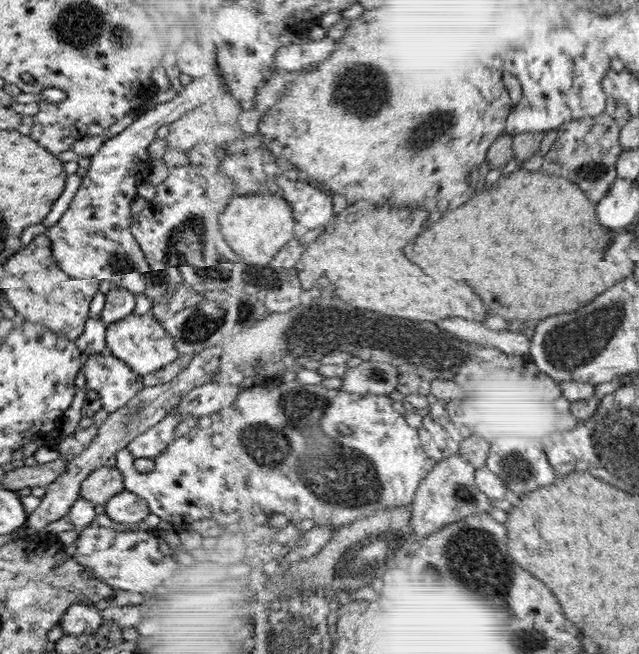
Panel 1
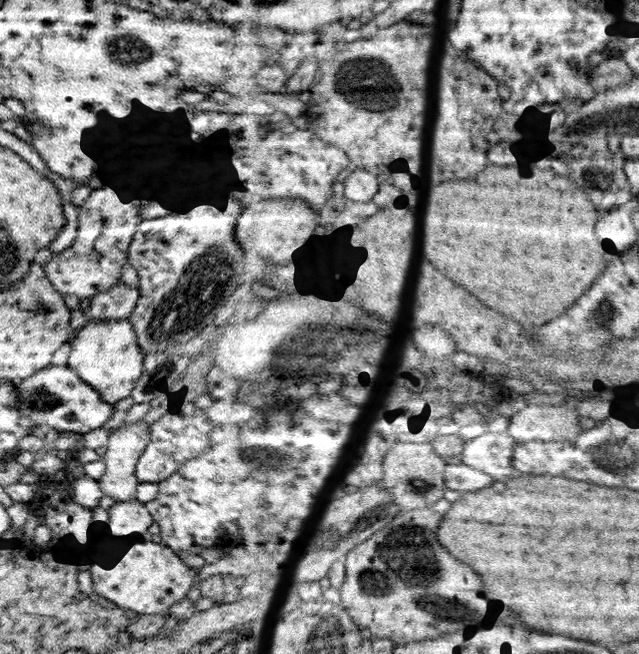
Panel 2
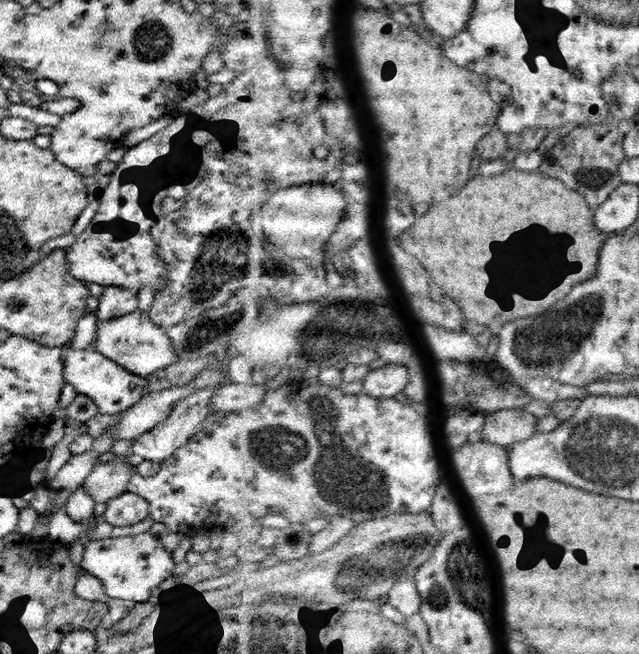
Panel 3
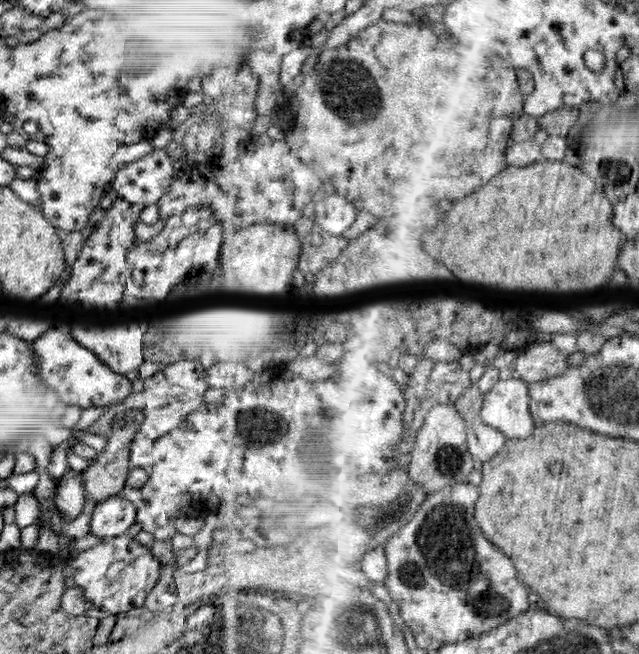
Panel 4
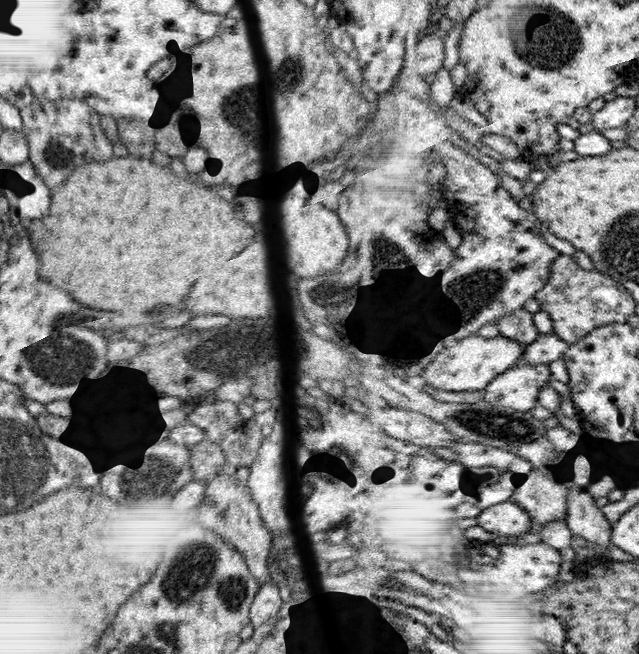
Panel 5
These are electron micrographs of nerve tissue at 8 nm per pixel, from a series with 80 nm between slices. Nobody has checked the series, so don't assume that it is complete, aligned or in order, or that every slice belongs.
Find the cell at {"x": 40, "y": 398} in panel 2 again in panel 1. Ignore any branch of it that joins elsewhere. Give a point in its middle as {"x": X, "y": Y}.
{"x": 116, "y": 385}

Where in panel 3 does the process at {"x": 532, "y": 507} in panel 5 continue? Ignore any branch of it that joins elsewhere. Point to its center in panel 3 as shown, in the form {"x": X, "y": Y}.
{"x": 105, "y": 481}

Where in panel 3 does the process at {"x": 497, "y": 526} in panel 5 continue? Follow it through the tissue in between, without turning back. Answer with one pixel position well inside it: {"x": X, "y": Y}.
{"x": 125, "y": 509}

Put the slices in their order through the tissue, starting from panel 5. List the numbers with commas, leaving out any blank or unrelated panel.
5, 1, 3, 4, 2

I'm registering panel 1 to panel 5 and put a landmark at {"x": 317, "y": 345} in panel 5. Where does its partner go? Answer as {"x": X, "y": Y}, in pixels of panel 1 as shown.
{"x": 281, "y": 327}

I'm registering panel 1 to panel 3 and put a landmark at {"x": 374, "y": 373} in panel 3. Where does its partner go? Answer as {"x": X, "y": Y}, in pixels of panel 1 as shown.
{"x": 352, "y": 372}

